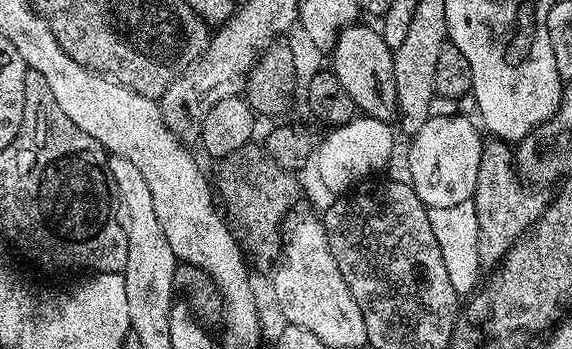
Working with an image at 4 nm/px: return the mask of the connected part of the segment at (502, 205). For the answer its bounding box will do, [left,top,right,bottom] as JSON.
[471,141,547,267]

